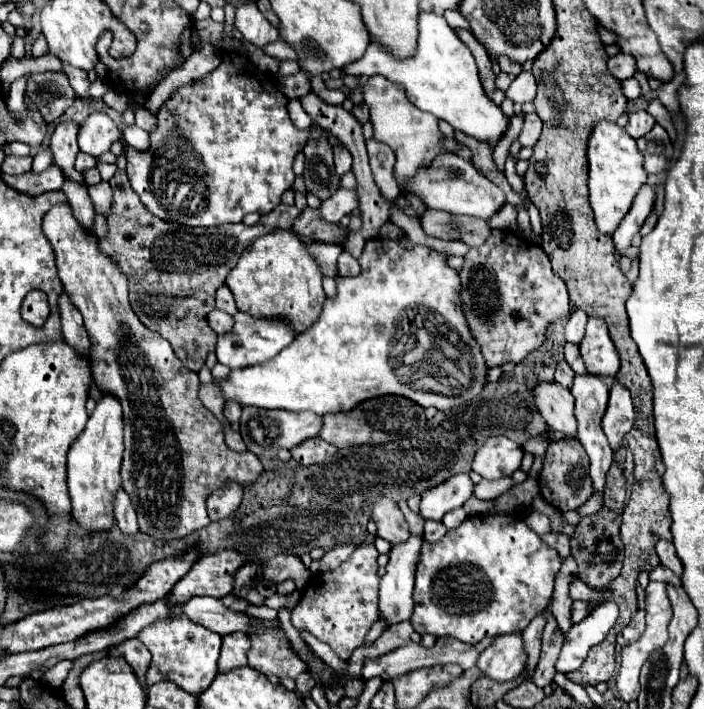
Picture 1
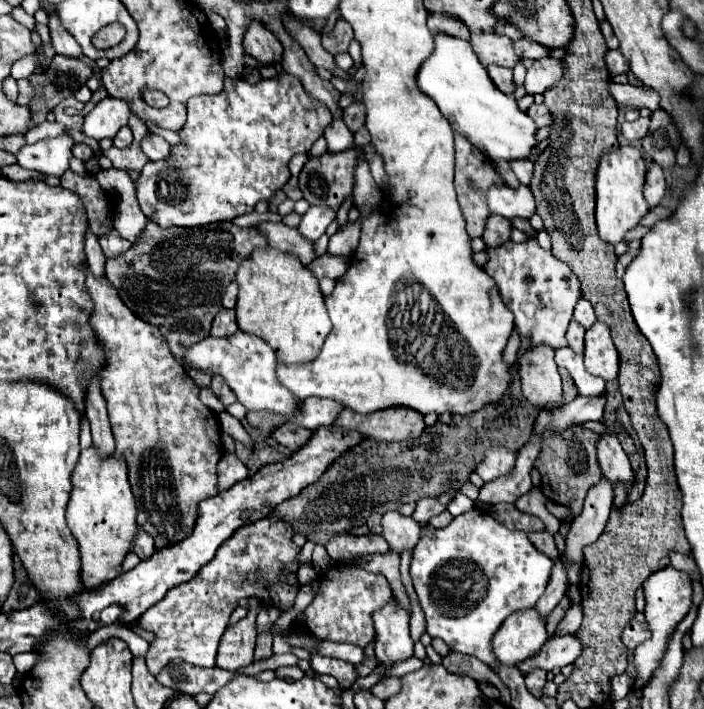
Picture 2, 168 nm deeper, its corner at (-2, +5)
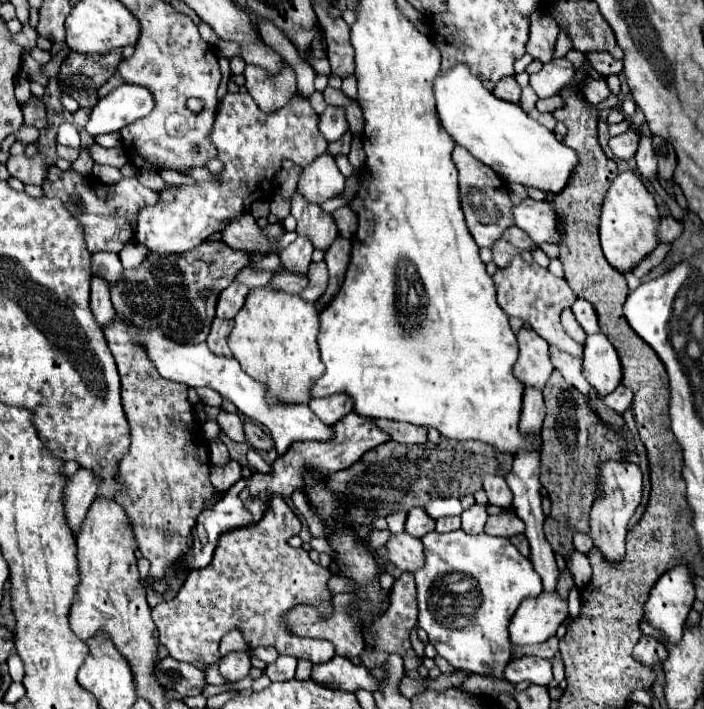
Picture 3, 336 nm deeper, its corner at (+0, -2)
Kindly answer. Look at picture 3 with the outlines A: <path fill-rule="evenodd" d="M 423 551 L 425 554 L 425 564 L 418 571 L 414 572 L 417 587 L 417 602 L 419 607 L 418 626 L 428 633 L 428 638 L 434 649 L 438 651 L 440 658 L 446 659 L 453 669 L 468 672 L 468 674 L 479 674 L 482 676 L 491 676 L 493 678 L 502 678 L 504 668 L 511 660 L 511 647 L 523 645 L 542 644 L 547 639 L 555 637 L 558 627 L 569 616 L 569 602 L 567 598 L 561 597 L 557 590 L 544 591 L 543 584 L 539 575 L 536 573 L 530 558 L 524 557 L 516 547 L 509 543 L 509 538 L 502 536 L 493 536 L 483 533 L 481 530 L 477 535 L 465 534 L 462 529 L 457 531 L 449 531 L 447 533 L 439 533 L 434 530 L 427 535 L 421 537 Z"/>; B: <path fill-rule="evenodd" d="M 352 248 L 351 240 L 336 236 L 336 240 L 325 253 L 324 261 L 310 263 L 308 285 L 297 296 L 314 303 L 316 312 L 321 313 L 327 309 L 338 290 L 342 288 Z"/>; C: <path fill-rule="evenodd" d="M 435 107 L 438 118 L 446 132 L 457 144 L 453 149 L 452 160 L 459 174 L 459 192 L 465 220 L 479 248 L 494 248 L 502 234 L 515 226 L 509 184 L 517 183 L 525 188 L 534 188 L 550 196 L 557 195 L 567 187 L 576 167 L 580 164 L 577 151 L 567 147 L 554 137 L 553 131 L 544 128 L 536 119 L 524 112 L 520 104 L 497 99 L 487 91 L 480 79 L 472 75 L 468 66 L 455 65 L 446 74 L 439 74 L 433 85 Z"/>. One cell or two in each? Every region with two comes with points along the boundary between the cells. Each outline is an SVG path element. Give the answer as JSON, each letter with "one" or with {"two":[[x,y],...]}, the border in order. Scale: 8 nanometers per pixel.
{"A":{"two":[[542,589],[536,596],[526,597],[514,611],[508,624],[509,640],[513,645]]},"B":{"two":[[325,261],[327,284],[314,303]]},"C":{"two":[[457,145],[460,144],[466,148],[508,184]]}}

